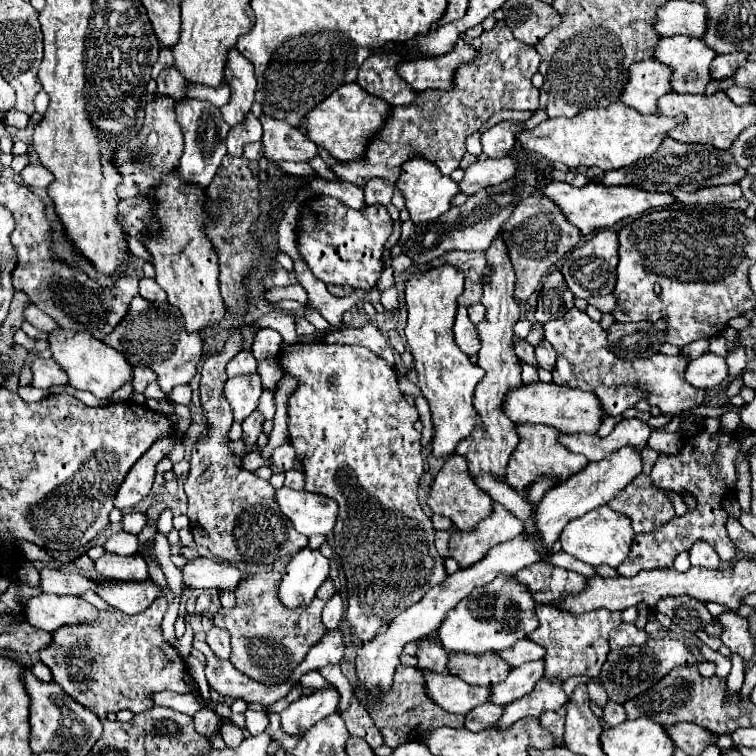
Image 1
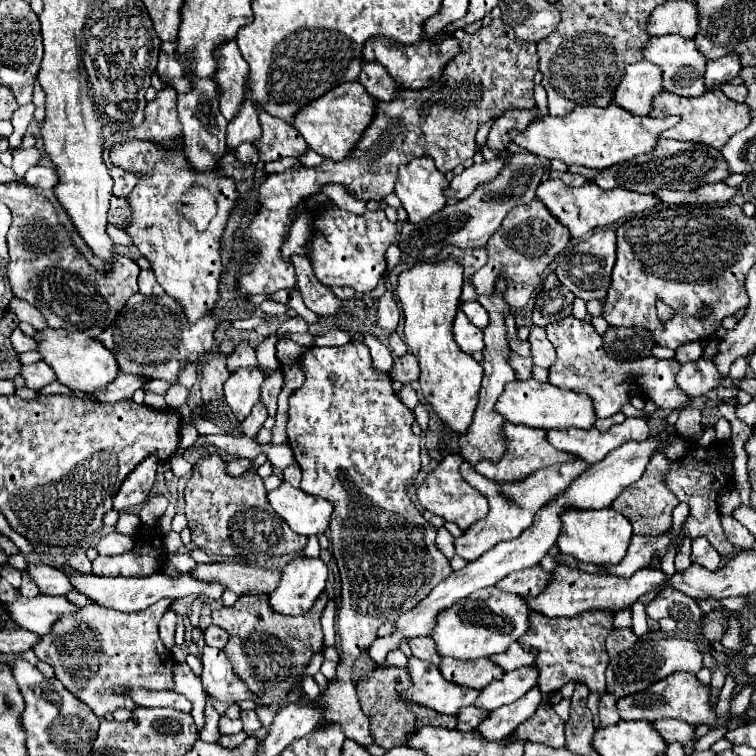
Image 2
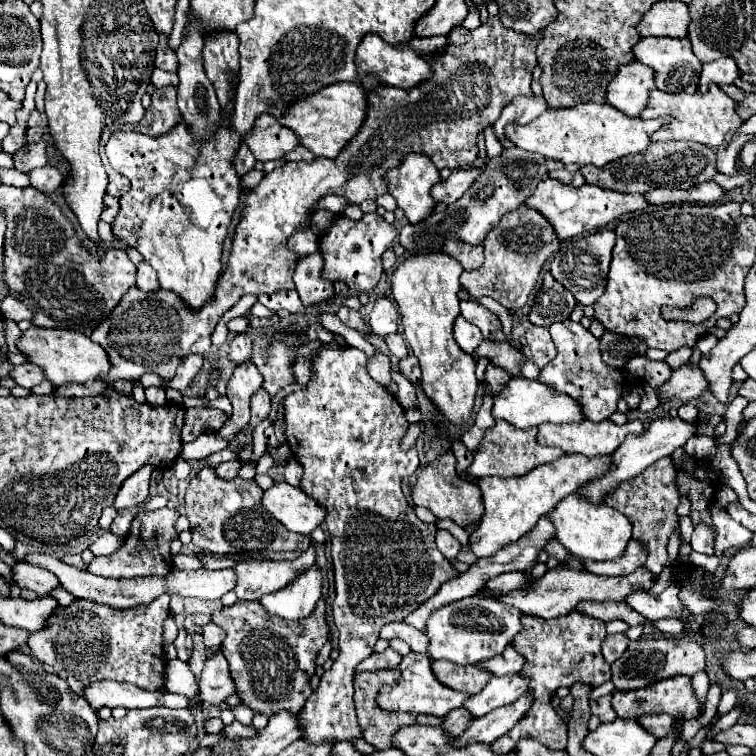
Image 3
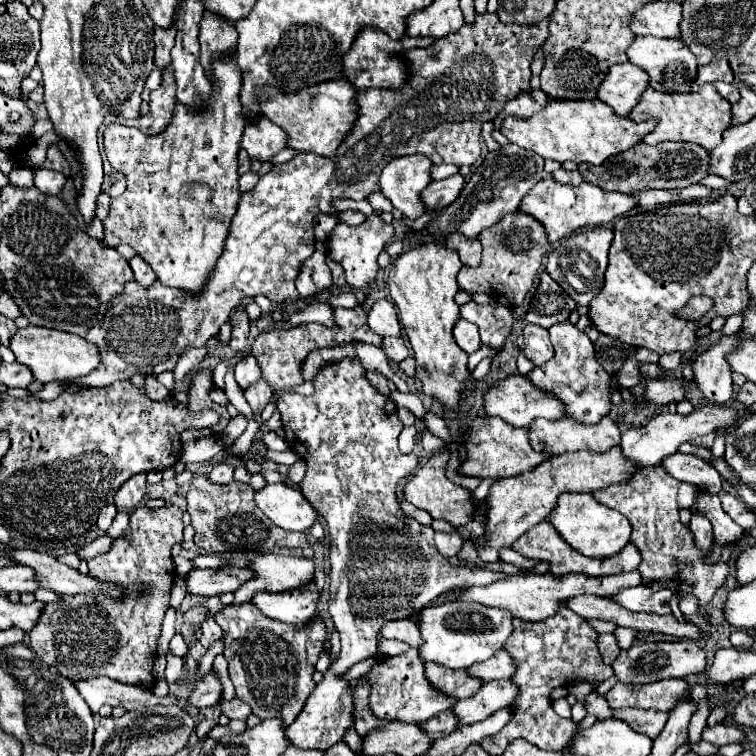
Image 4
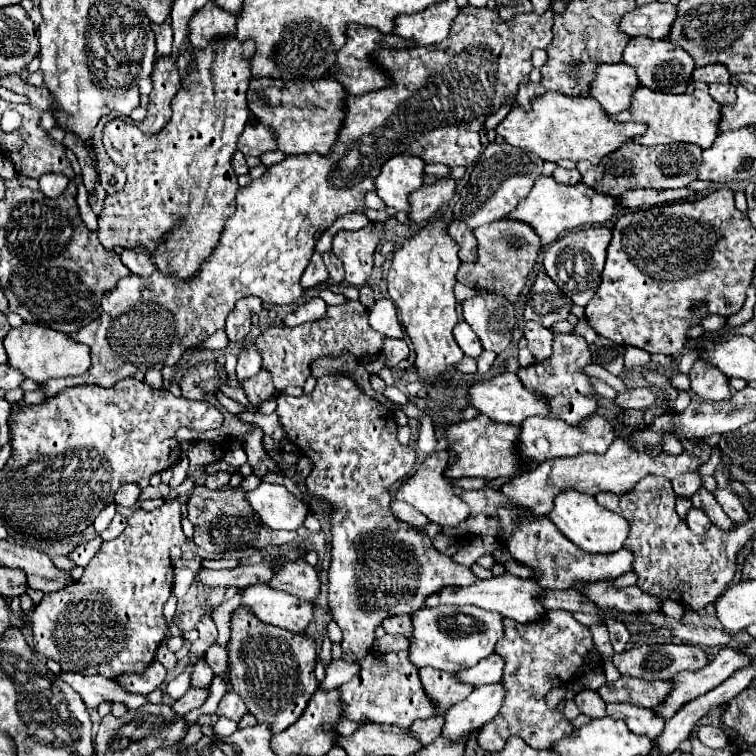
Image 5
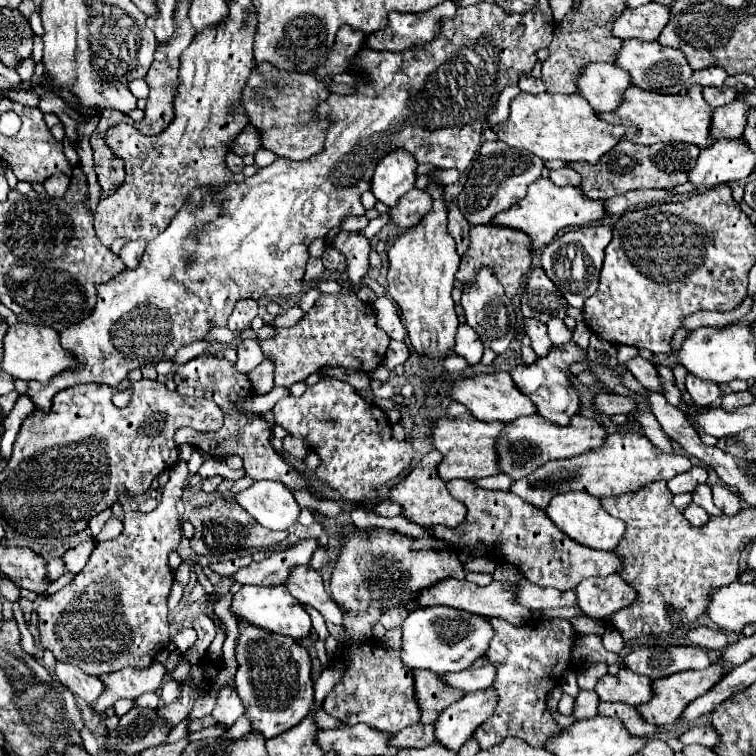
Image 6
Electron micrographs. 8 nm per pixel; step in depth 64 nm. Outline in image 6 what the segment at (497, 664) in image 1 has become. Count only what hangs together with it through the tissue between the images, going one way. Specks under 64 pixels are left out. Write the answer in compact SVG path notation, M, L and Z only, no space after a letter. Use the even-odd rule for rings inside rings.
M428 670L414 672L414 686L416 686L416 702L422 712L420 718L422 724L436 722L444 708L448 708L456 700L462 700L464 696L464 692L448 688L448 684L440 684L440 676Z

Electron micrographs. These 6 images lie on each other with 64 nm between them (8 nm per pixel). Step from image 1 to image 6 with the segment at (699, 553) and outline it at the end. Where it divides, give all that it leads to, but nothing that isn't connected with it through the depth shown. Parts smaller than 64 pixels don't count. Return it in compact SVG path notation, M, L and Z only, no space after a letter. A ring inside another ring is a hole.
M690 504L690 506L684 510L684 516L686 516L686 520L688 520L692 526L696 526L696 528L704 526L704 524L710 520L710 516L704 512L704 508L700 508L700 506L696 506L696 504Z

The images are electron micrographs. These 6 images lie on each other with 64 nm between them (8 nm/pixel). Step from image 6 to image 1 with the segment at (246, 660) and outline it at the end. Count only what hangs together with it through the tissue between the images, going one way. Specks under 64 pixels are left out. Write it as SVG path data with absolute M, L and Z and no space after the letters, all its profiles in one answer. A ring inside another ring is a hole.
M280 572L246 574L234 592L236 606L230 610L220 608L214 614L214 624L228 630L232 636L232 666L262 684L284 682L290 672L304 660L308 648L324 636L326 626L322 624L320 614L326 602L336 594L334 582L328 578L308 608L284 608L280 600L276 600L280 576Z

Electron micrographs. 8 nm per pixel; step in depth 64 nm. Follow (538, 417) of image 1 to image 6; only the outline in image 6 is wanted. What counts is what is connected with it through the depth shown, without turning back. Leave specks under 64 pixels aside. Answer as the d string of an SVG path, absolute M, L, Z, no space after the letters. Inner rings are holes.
M508 372L480 374L480 376L458 380L454 386L452 398L456 402L468 406L472 416L476 416L478 420L500 420L500 422L508 424L520 416L536 414L536 404L532 404L532 400L528 400L528 396L522 396L522 392L516 388L512 376Z

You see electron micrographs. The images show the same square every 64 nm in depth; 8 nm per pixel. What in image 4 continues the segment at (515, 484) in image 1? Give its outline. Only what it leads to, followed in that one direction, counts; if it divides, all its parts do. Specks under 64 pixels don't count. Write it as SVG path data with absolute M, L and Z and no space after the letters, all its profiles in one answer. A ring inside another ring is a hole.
M476 418L470 430L464 434L464 444L468 448L468 462L460 466L460 474L476 478L506 478L524 474L536 464L552 458L548 452L536 452L528 440L528 428L514 428L500 418Z

